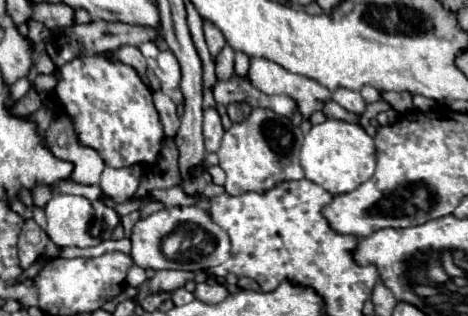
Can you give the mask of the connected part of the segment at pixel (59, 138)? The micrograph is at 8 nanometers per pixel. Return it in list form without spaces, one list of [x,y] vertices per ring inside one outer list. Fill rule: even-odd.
[[[66,113],[56,115],[44,135],[46,135],[46,143],[50,145],[50,151],[58,159],[66,159],[74,163],[72,181],[78,181],[82,185],[94,185],[100,181],[100,173],[106,167],[106,163],[92,147],[80,143],[74,129],[74,119],[70,115]]]

